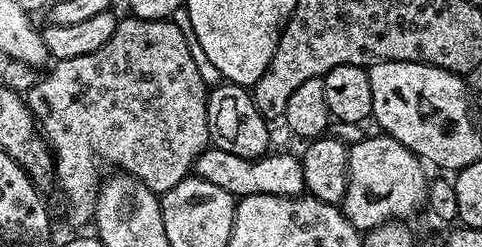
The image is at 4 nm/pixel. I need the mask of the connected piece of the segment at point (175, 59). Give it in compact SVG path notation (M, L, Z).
M135 16L121 17L114 28L114 36L98 48L98 52L89 52L87 56L74 56L74 60L62 60L53 65L53 70L48 75L41 77L30 88L26 95L29 110L36 120L37 127L44 139L48 143L54 155L54 182L60 185L60 190L64 193L64 202L68 205L68 218L76 226L84 226L93 221L96 212L96 196L100 193L102 173L100 174L100 161L109 162L116 166L123 173L132 174L138 181L145 182L150 189L155 190L157 195L165 194L174 184L178 184L183 178L189 177L190 168L195 167L198 156L203 150L209 149L210 139L208 137L208 91L202 76L198 76L197 65L194 58L186 46L186 39L182 32L175 27L170 20L163 22L151 22L142 20Z

